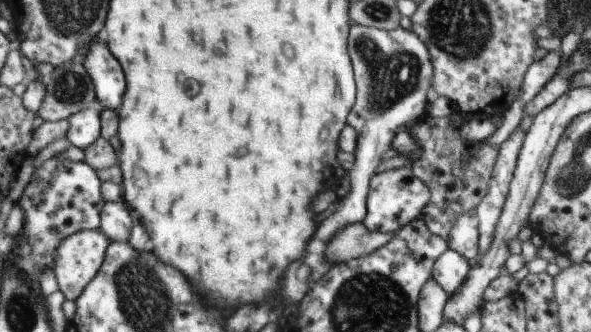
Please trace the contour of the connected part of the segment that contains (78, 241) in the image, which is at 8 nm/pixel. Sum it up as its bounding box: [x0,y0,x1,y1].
[55,228,112,301]

